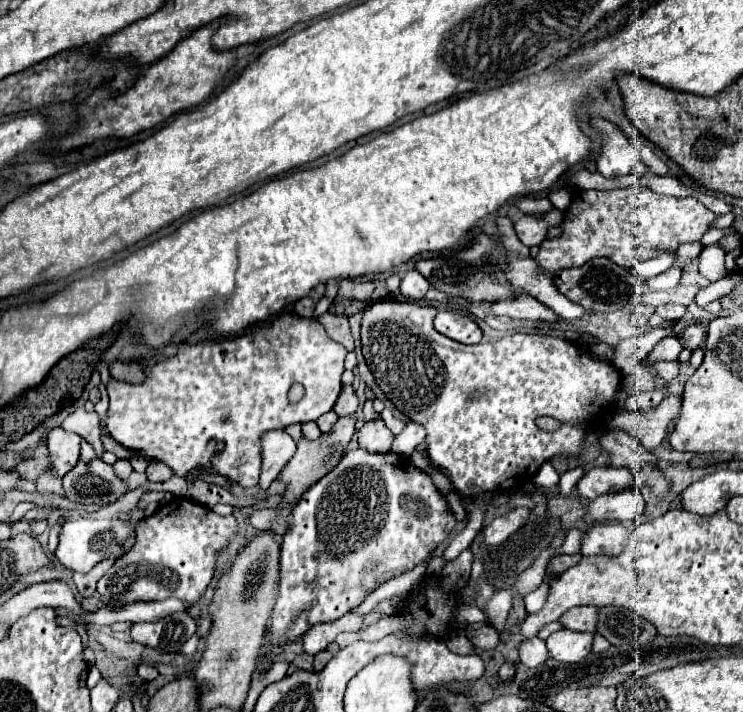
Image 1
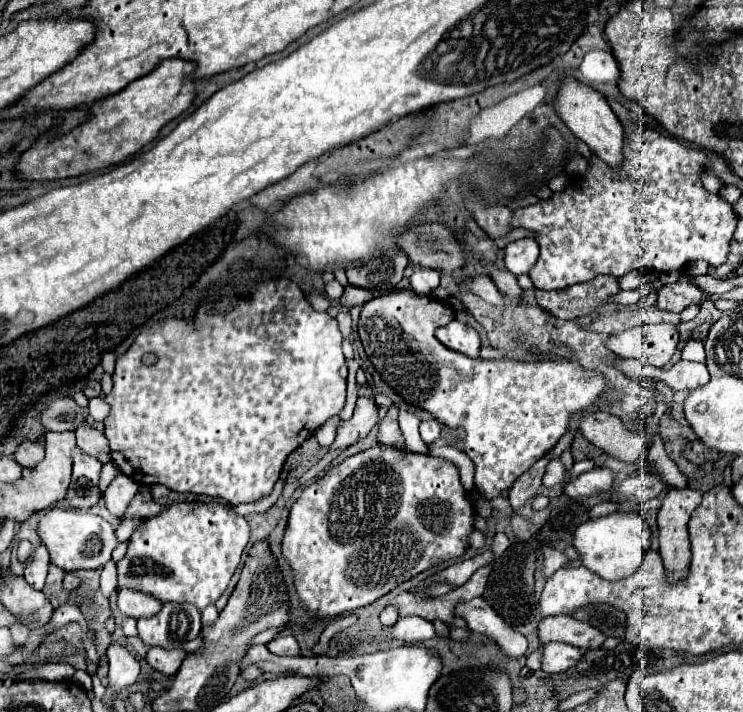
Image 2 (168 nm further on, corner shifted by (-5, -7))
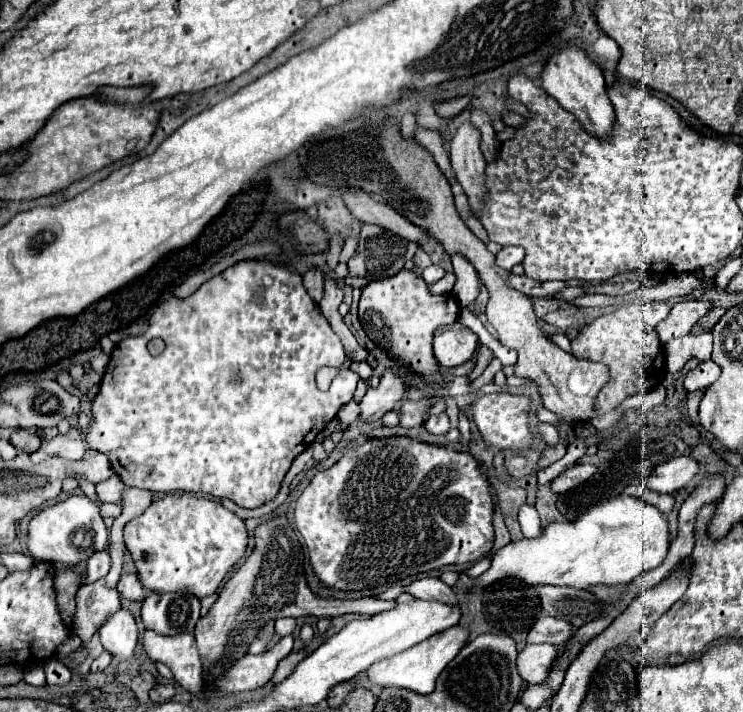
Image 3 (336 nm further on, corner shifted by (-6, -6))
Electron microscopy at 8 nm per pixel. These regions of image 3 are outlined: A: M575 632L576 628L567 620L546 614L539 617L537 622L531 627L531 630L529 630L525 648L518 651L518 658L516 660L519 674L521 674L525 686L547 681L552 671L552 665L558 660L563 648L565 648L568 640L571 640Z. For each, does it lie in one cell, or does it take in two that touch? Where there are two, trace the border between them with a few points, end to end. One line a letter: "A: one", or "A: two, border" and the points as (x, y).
A: two, border (526, 644), (547, 642), (559, 645), (562, 648)

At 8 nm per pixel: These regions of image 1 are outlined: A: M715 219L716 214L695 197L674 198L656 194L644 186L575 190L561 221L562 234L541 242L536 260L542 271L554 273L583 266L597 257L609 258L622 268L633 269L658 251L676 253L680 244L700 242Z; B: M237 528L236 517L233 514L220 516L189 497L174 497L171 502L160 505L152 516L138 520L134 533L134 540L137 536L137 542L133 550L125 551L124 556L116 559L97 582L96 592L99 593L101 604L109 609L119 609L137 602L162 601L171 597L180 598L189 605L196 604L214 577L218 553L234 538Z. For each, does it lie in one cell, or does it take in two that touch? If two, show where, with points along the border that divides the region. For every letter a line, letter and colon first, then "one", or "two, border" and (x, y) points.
A: one
B: one

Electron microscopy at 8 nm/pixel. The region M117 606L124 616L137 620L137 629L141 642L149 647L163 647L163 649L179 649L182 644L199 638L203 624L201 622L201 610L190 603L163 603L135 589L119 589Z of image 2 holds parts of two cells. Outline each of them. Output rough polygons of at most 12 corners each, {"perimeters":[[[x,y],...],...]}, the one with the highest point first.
{"perimeters":[[[119,589],[117,606],[127,618],[153,617],[163,605],[135,589]],[[163,603],[137,619],[141,642],[179,649],[199,638],[201,610]]]}

